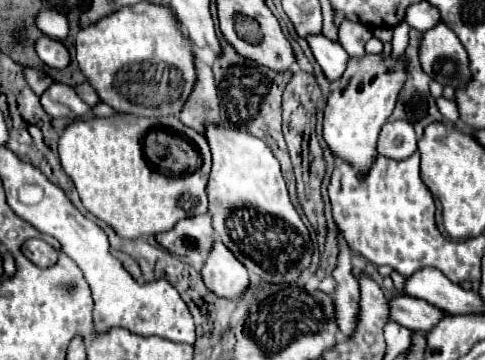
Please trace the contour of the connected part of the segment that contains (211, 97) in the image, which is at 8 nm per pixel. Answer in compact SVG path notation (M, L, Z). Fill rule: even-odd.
M199 57L195 59L195 65L199 67L197 69L199 77L193 93L189 95L181 111L181 121L187 127L193 127L197 133L205 135L207 123L219 125L219 95L217 95L211 67L207 67Z

